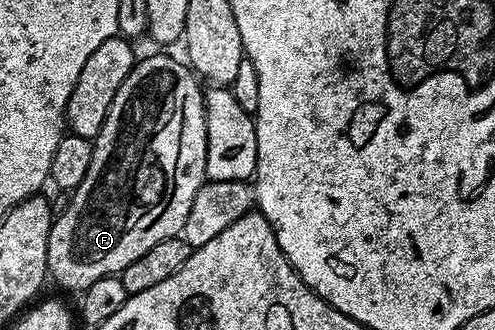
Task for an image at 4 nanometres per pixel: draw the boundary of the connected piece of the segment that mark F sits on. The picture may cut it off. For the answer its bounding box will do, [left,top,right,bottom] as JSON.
[47,54,207,292]

